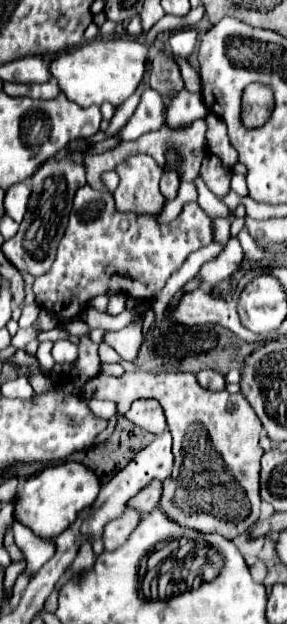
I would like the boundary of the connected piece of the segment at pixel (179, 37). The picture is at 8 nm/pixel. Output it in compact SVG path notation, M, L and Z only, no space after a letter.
M180 29L180 31L172 33L172 37L170 37L172 53L176 53L184 59L188 59L196 47L198 47L198 31L196 29Z

